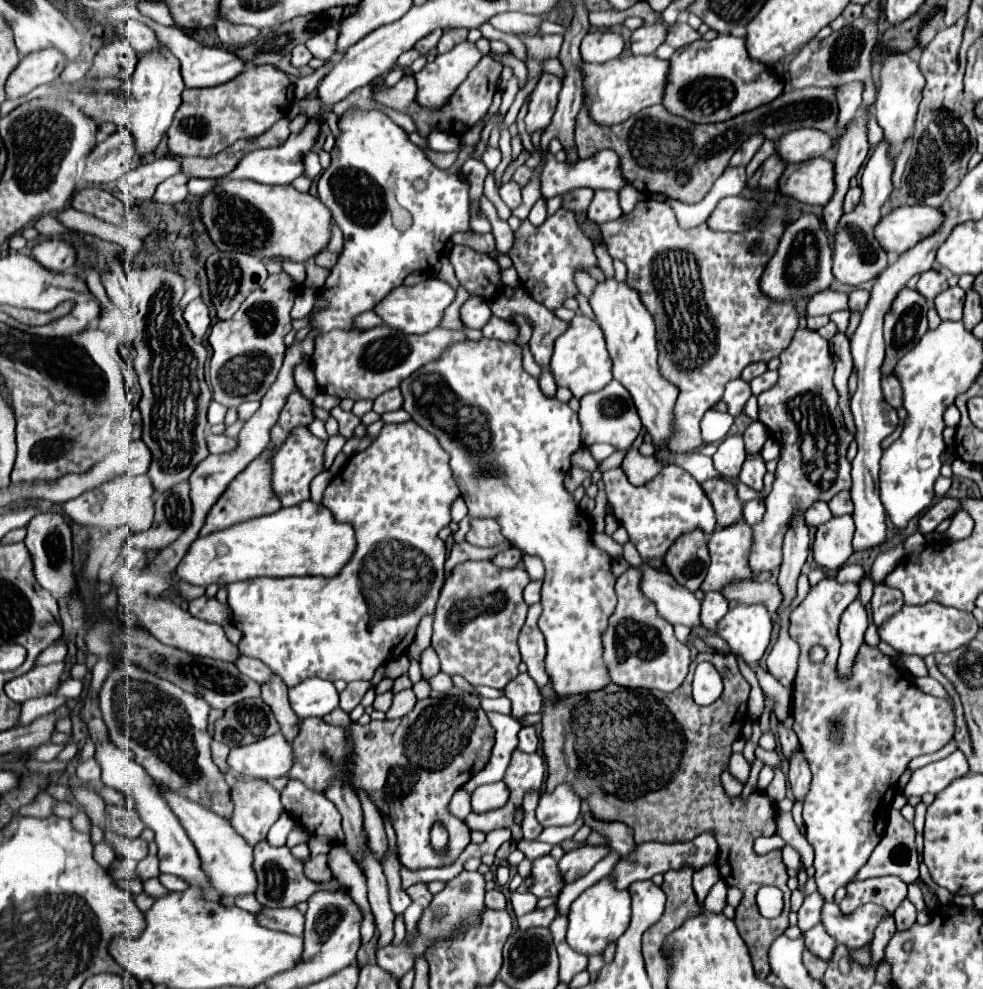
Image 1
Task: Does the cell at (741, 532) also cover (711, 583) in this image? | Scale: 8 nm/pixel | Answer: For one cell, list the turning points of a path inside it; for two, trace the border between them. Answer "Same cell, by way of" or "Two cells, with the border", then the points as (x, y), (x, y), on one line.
Same cell, by way of (727, 571)

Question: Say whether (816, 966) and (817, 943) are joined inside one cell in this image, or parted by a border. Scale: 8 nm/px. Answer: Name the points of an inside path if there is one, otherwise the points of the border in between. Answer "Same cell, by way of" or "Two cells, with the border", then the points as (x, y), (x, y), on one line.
Two cells, with the border (805, 948), (808, 948), (813, 954), (819, 956), (820, 959), (828, 961)

